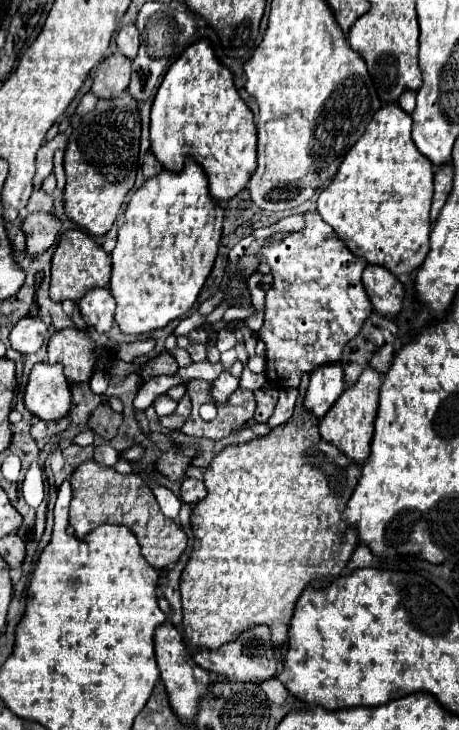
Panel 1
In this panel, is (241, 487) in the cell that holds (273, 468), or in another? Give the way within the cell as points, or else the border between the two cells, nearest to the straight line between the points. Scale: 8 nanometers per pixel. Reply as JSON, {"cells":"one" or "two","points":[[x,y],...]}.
{"cells":"one","points":[[256,489]]}

